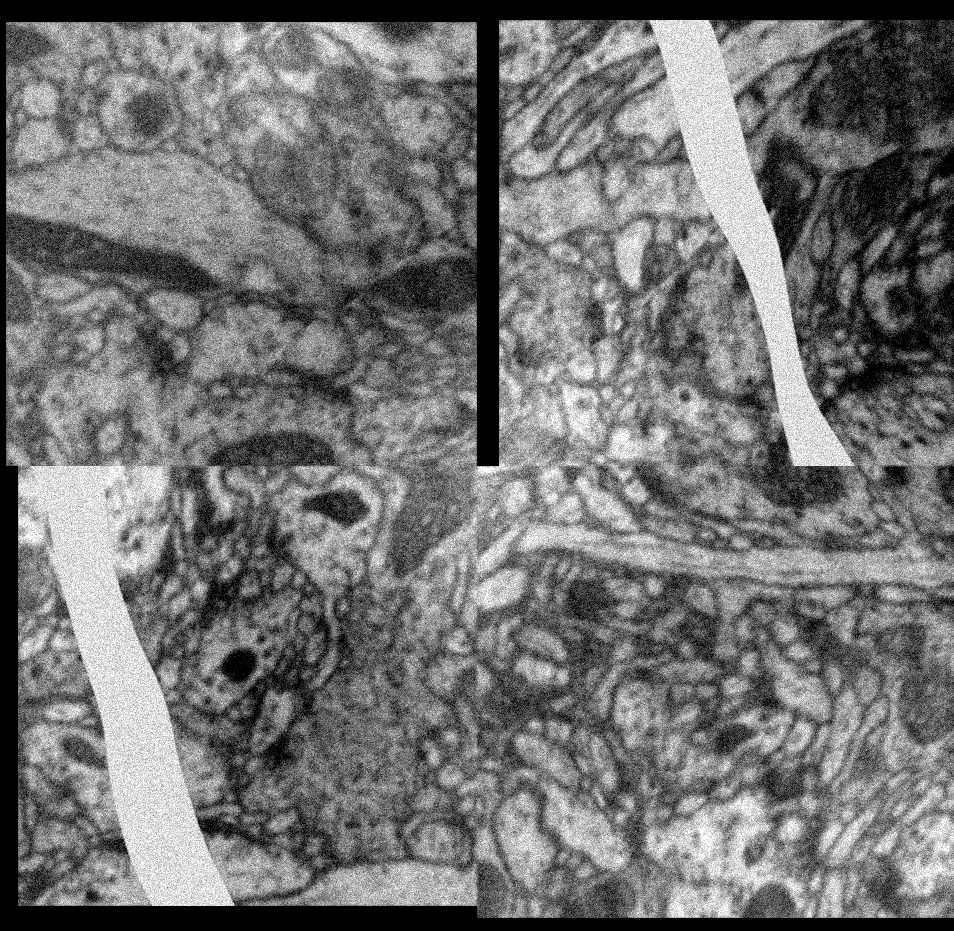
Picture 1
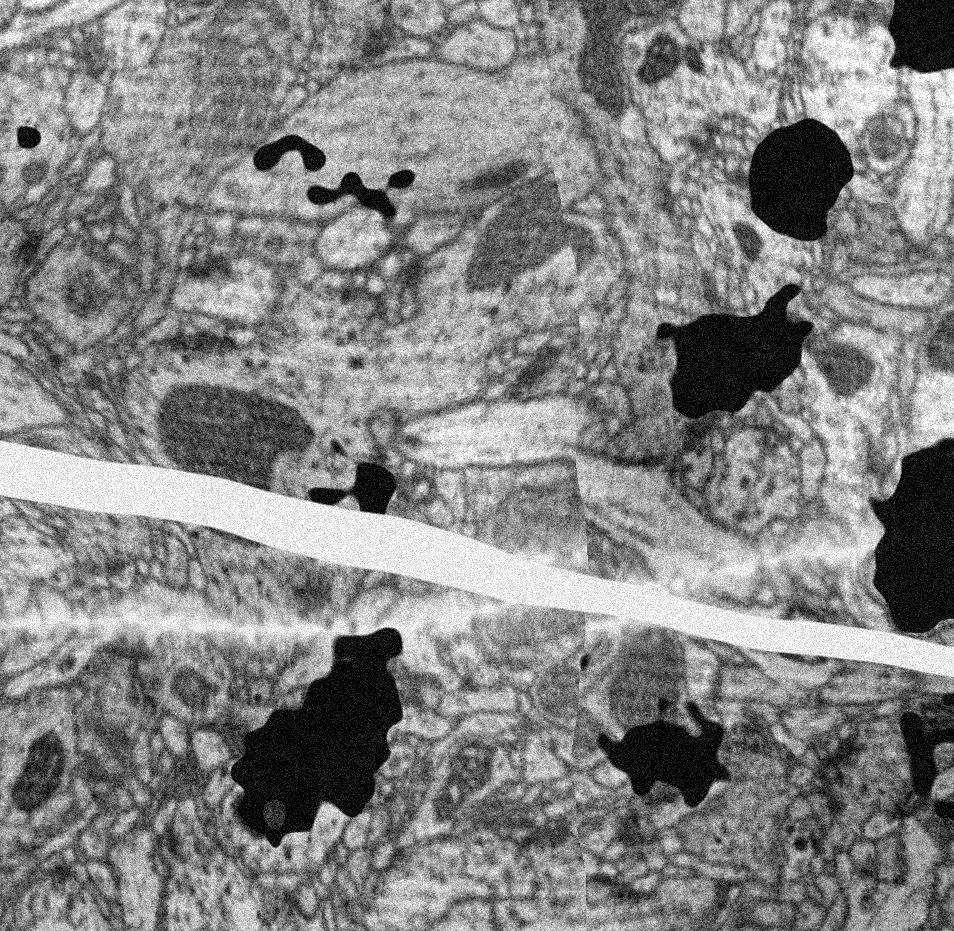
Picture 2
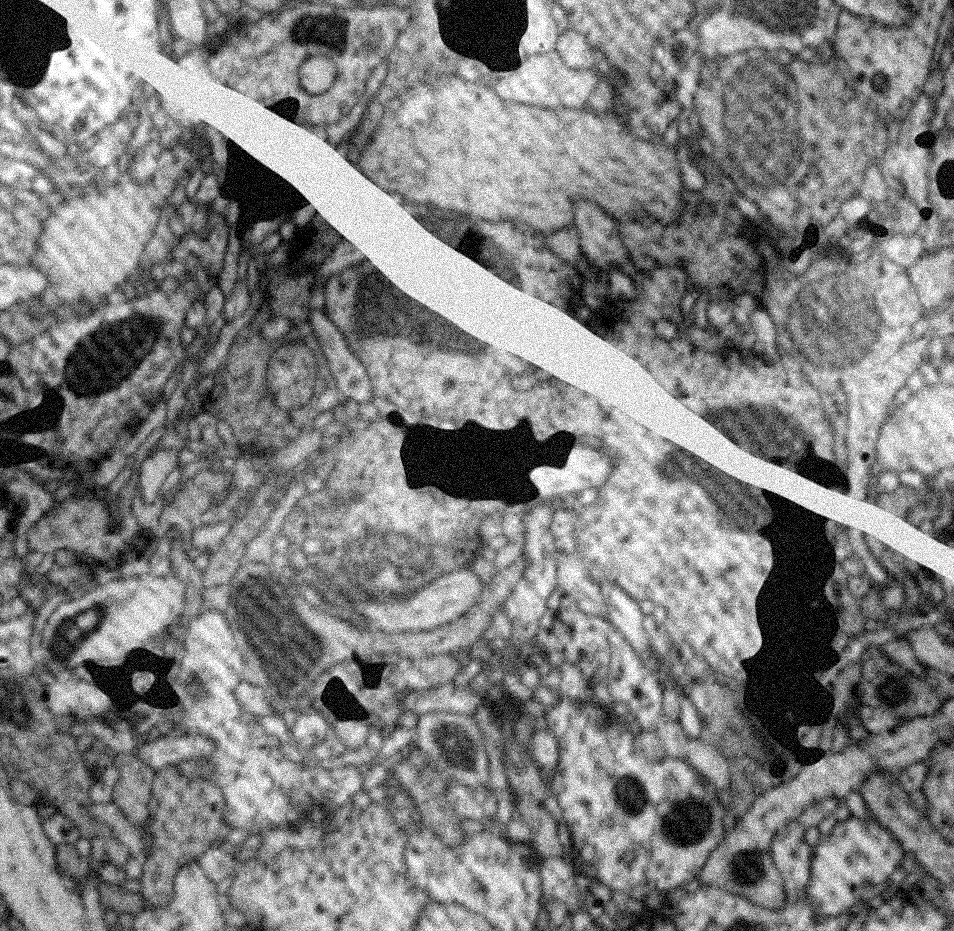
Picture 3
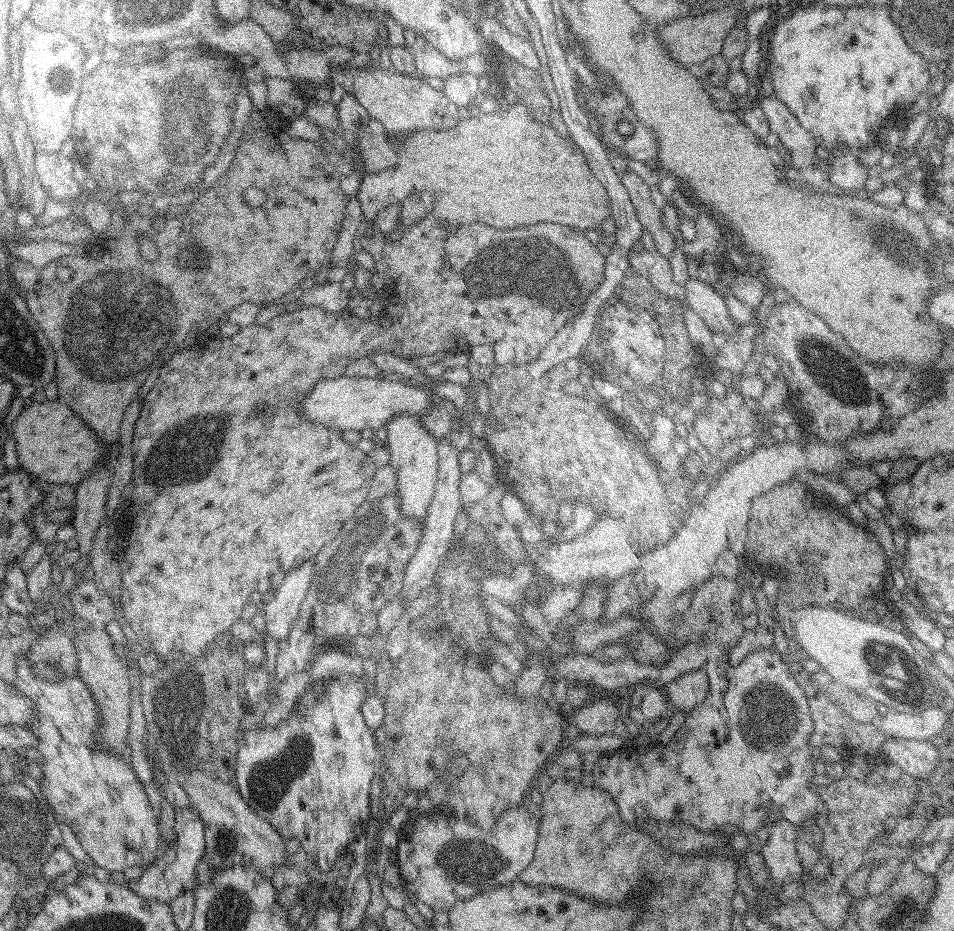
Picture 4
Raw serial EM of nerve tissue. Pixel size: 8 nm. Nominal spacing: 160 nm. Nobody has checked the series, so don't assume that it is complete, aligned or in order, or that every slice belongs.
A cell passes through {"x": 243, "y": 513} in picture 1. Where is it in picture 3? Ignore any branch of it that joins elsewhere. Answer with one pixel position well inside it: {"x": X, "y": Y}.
{"x": 188, "y": 21}

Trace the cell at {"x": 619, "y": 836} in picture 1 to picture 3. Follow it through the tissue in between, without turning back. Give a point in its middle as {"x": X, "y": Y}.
{"x": 503, "y": 886}

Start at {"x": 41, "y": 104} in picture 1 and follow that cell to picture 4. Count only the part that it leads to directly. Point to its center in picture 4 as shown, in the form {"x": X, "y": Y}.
{"x": 459, "y": 90}

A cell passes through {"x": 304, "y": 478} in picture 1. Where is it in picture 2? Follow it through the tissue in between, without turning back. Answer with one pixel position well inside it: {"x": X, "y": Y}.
{"x": 703, "y": 17}

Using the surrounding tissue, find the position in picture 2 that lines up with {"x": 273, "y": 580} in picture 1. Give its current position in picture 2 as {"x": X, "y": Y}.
{"x": 714, "y": 145}

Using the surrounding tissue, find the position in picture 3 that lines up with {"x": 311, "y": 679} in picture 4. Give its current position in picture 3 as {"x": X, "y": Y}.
{"x": 617, "y": 727}

